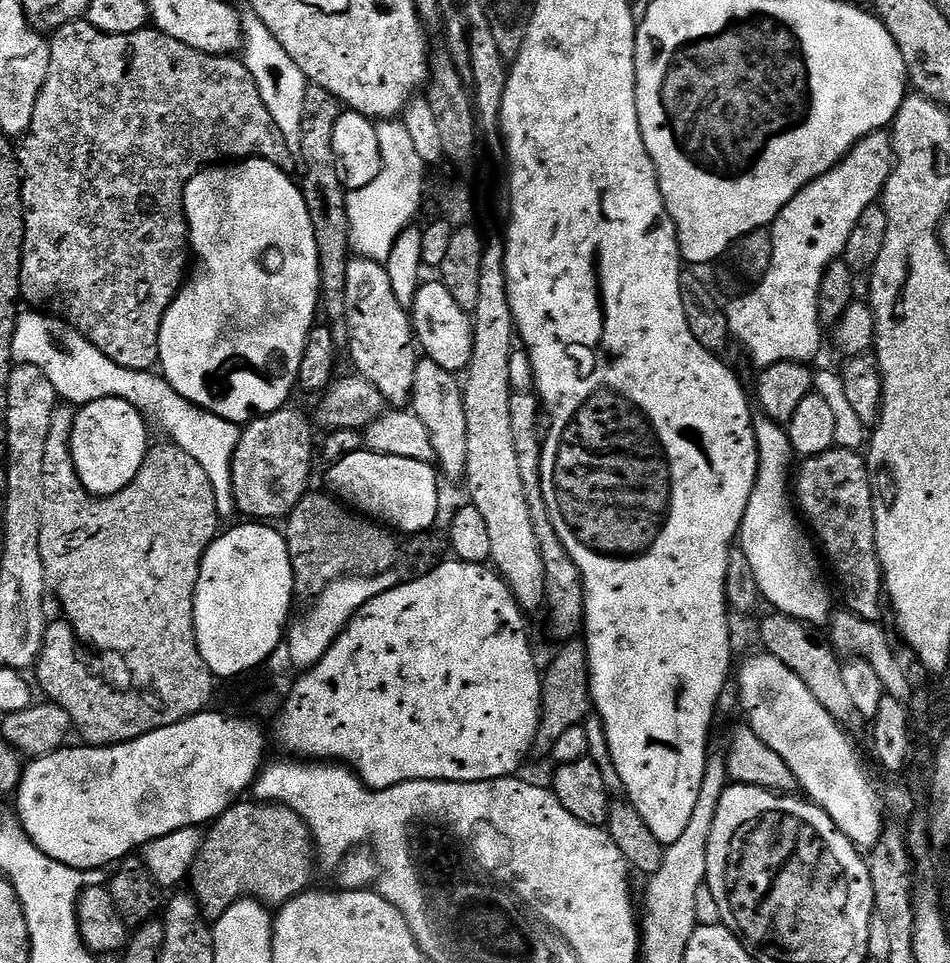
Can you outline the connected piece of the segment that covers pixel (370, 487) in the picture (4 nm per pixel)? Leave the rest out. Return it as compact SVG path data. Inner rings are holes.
M361 450L346 454L327 471L331 491L357 513L403 534L427 532L435 525L432 523L440 512L440 484L432 464Z

